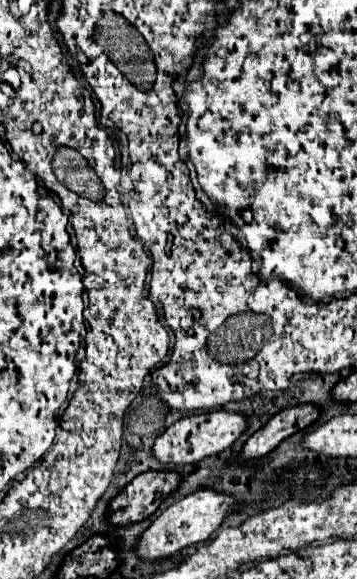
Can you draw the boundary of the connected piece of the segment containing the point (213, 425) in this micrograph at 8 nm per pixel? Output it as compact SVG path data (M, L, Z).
M224 410L210 412L210 414L192 414L192 416L178 420L170 428L166 428L162 436L156 438L156 442L152 446L152 456L160 464L174 464L174 466L176 464L194 464L206 456L226 450L244 430L246 430L246 420L242 414L230 414Z

